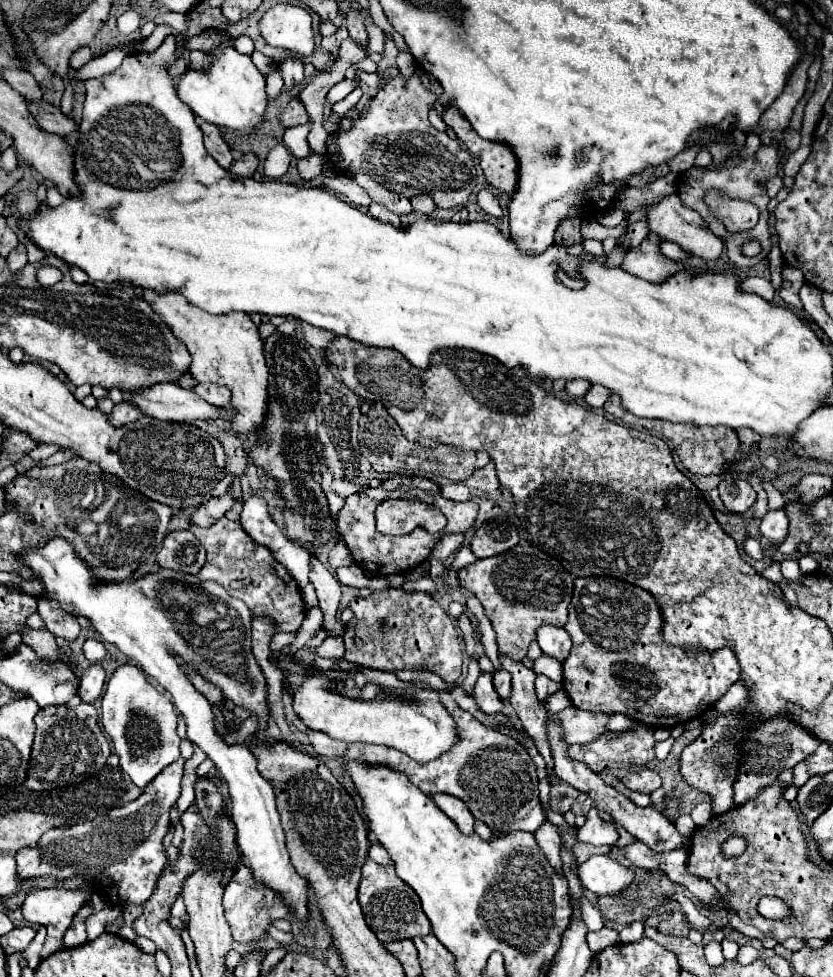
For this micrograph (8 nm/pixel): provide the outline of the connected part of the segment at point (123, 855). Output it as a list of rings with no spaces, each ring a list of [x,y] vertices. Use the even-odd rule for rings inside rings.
[[[179,758],[177,762],[173,762],[173,766],[167,766],[153,782],[149,782],[149,786],[145,786],[145,790],[141,792],[141,796],[137,800],[133,800],[121,808],[113,808],[109,814],[99,816],[95,822],[81,822],[81,824],[73,824],[69,828],[51,830],[39,840],[39,844],[35,848],[21,850],[15,856],[17,872],[21,874],[21,878],[35,878],[41,874],[53,874],[55,878],[65,878],[69,874],[85,874],[85,876],[99,878],[101,882],[97,884],[97,892],[109,896],[109,900],[115,904],[119,904],[119,902],[143,904],[145,900],[149,900],[149,896],[155,890],[157,878],[167,864],[167,856],[163,854],[161,840],[171,824],[169,812],[181,794],[179,782],[183,778],[183,764],[185,764],[185,760]],[[113,882],[117,884],[117,898],[113,896],[113,890],[111,890]]]

